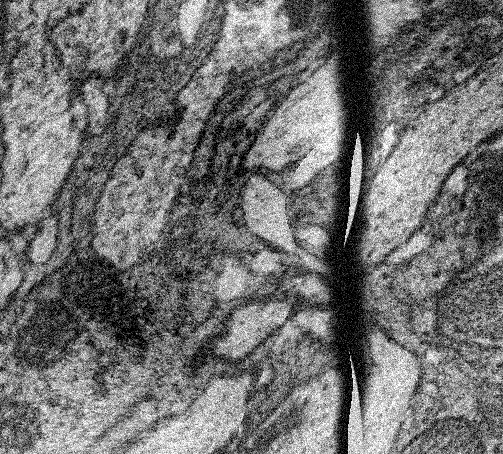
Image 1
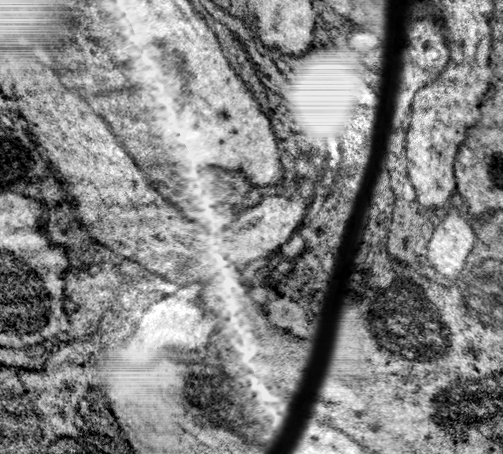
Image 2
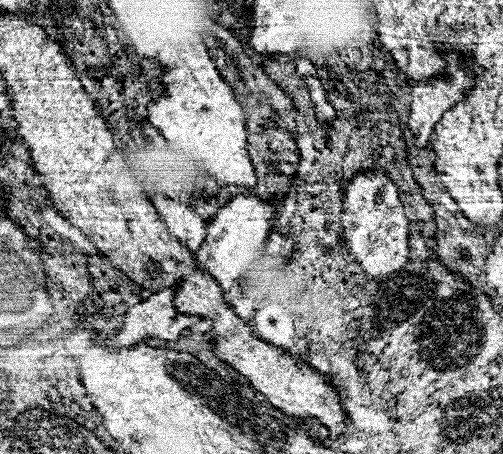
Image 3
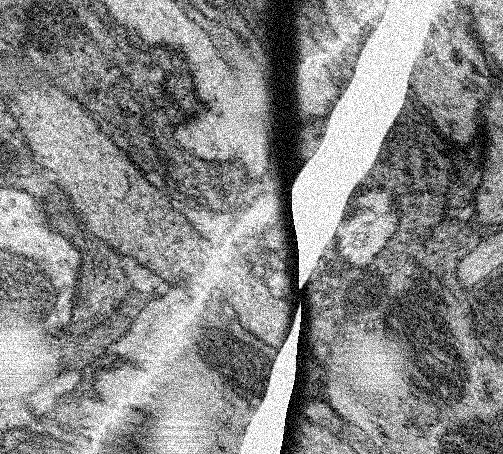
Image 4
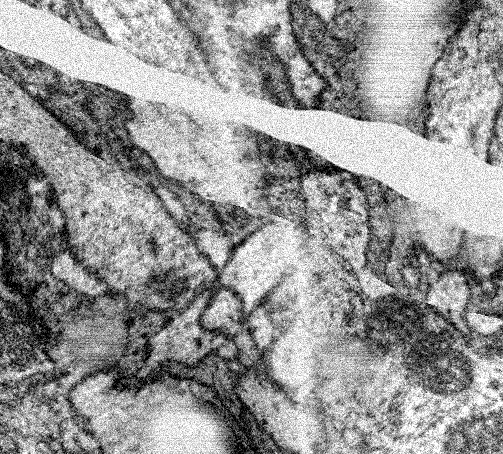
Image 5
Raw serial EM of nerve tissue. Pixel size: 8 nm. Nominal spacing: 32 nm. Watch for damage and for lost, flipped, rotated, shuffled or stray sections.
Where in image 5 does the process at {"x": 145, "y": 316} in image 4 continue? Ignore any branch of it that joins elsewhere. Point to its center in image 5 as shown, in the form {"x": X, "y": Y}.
{"x": 182, "y": 340}

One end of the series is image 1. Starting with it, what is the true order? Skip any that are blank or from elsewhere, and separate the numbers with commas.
1, 5, 3, 2, 4

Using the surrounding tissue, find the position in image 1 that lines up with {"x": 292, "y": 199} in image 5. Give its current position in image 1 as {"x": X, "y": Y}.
{"x": 191, "y": 175}

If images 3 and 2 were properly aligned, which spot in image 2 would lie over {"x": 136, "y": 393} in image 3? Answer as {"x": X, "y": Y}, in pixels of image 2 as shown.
{"x": 160, "y": 423}

